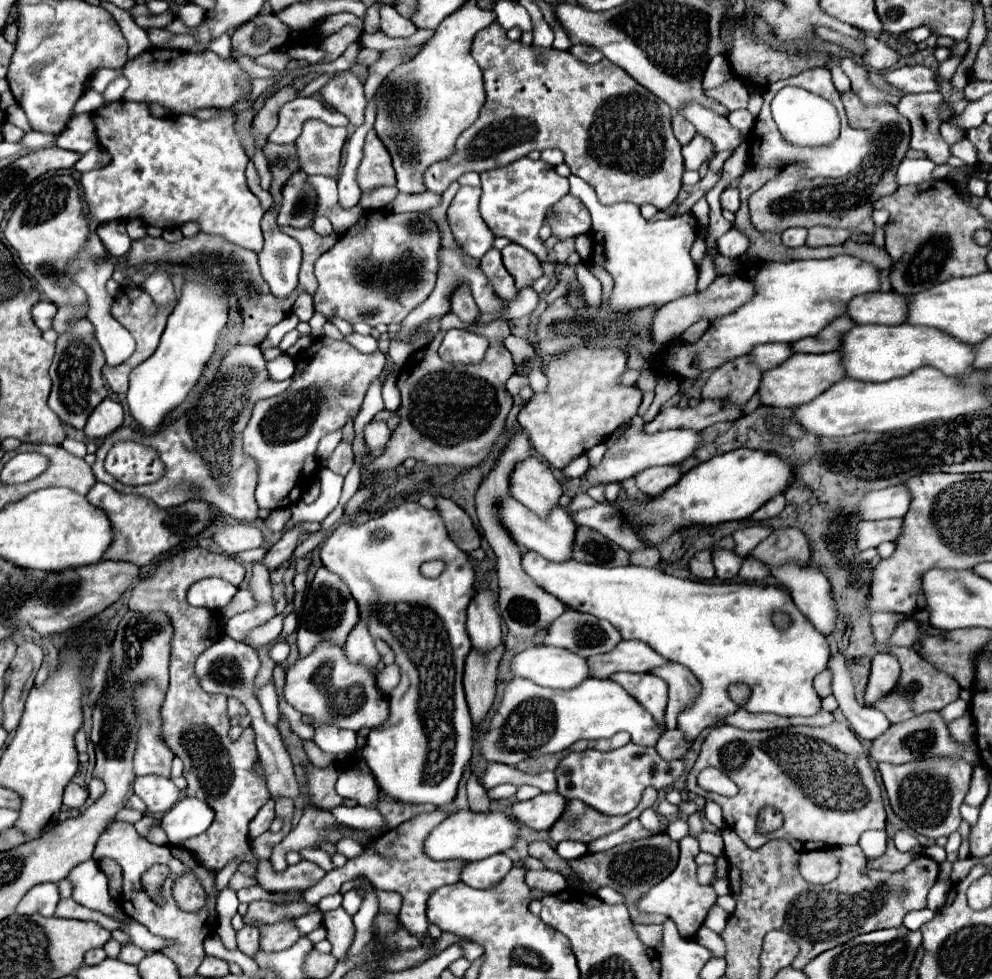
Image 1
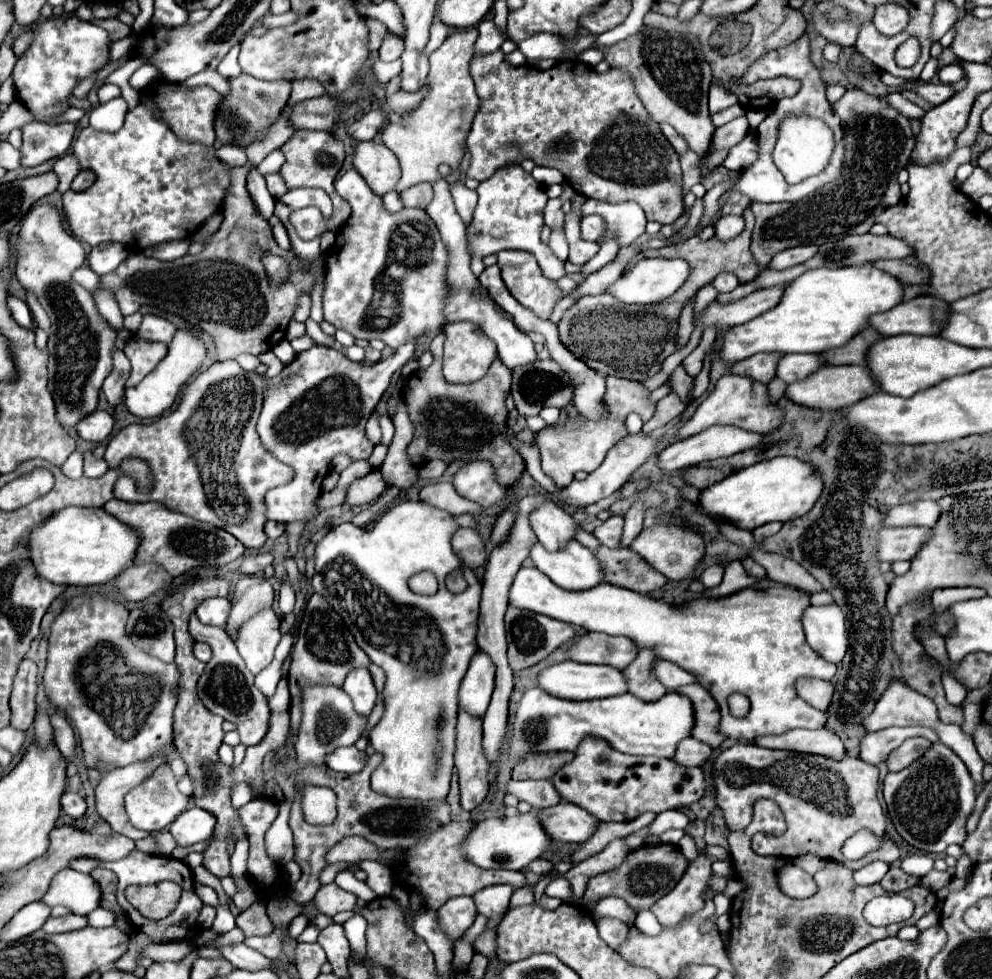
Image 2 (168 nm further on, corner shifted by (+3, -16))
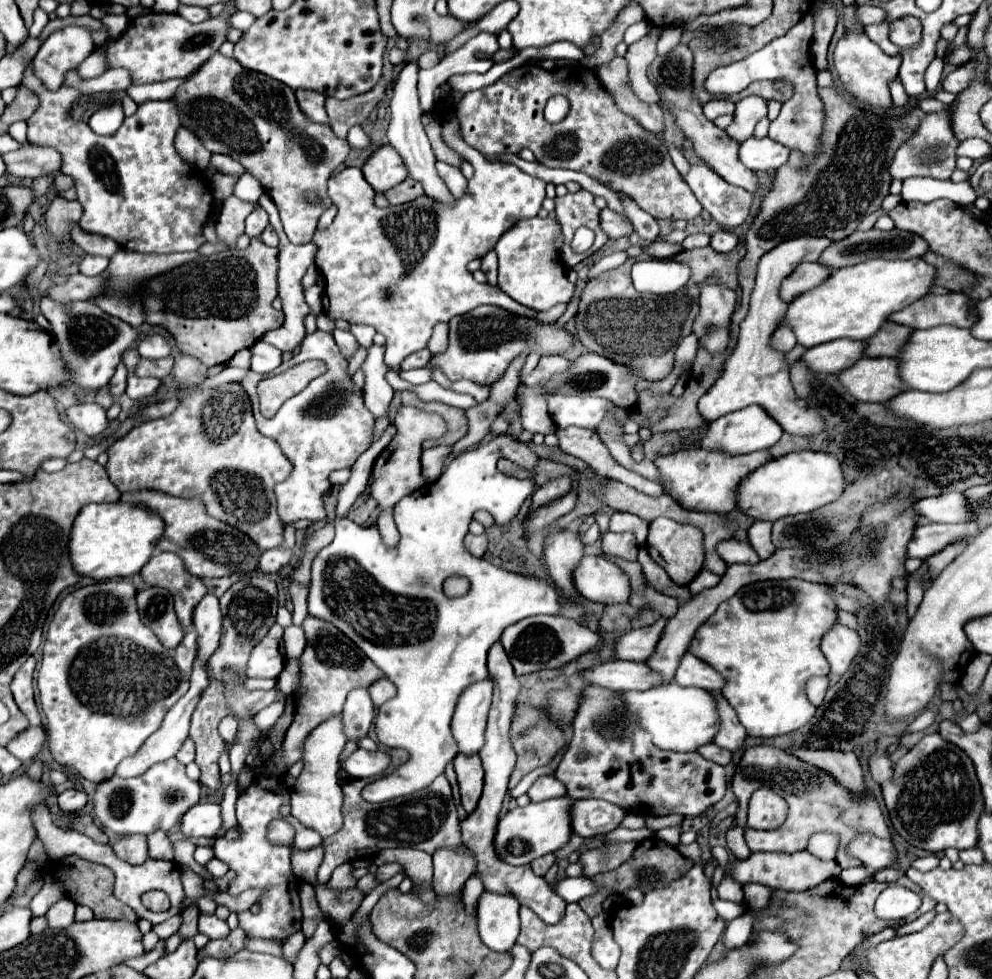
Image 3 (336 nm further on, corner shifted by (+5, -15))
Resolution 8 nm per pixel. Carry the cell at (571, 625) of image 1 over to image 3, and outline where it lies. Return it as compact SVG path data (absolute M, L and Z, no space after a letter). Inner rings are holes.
M659 617L649 627L633 629L633 631L621 635L613 645L615 659L645 661L653 653L653 647L657 645L657 635L661 635L661 627L665 627L665 617Z

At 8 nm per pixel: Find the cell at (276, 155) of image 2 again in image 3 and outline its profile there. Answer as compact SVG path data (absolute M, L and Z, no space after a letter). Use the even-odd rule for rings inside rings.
M243 173L235 185L235 195L241 199L241 201L247 201L247 203L257 203L259 195L263 193L263 187L261 187L261 181L251 175L251 173Z

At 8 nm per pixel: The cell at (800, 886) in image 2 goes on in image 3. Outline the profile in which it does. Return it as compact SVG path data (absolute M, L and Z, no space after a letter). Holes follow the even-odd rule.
M809 851L799 853L751 853L749 859L733 861L731 869L725 873L731 879L743 883L761 883L771 889L781 891L807 891L815 885L819 885L825 879L833 879L841 873L841 867L835 861L819 861Z

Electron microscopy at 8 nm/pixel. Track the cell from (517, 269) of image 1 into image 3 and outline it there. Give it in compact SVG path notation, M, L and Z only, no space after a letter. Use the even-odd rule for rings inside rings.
M549 217L525 219L509 229L495 247L499 257L499 289L533 311L549 311L557 303L569 303L573 297L575 285L569 283L561 257L553 249L553 237L557 231L559 223Z

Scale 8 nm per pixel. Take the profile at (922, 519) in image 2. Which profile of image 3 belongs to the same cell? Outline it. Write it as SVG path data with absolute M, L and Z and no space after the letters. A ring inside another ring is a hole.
M945 493L933 499L921 499L913 505L921 519L931 523L965 523L969 521L969 511L965 511L963 493Z

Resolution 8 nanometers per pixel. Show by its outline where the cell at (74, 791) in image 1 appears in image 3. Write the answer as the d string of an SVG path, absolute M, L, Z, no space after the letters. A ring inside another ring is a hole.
M65 789L59 793L59 809L63 813L79 813L87 803L87 795L79 789Z

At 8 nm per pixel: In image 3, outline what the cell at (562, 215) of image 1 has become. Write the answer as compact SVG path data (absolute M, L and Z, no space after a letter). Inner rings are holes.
M609 207L601 211L599 221L601 221L601 223L599 223L601 229L603 229L611 239L619 239L619 237L623 237L623 235L631 235L631 233L633 233L631 223L627 223L621 215L613 213Z

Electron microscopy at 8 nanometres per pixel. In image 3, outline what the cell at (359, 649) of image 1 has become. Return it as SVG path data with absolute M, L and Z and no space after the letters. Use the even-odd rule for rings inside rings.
M357 687L349 691L345 707L343 707L343 731L347 739L359 741L367 735L371 721L375 717L375 707L365 687Z

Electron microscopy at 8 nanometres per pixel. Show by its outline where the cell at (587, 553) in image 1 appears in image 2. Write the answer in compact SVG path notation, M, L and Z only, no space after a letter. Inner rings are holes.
M601 546L597 550L597 558L605 568L605 580L615 586L649 594L667 584L667 578L659 570L651 568L637 552L631 552L629 548L609 550Z

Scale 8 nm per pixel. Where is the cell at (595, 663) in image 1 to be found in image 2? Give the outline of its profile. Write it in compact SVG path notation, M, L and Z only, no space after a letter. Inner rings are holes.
M659 660L653 664L653 672L655 676L659 678L659 682L671 692L679 686L685 686L685 684L693 684L697 682L697 676L693 676L691 672L679 668L677 664L671 664L669 660Z

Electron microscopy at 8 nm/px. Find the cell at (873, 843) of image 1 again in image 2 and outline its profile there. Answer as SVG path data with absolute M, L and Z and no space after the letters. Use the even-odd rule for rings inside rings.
M875 860L875 862L867 864L865 868L857 870L857 872L853 874L853 878L855 878L857 884L877 884L877 882L881 882L881 878L885 876L887 870L889 870L889 866L887 866L885 862Z

